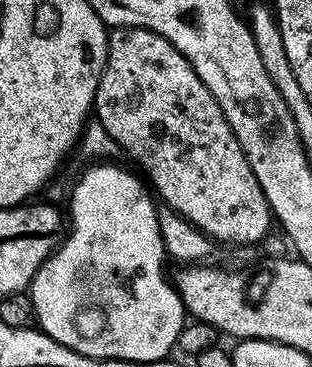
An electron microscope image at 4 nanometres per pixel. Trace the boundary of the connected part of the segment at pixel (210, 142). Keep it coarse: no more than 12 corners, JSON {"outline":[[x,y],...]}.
{"outline":[[145,28],[109,31],[94,116],[221,245],[274,228],[218,102]]}

